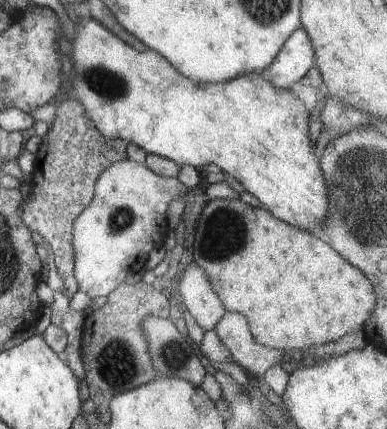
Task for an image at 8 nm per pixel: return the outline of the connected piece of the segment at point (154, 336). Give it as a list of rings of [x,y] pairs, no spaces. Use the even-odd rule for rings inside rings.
[[[147,316],[140,323],[140,328],[147,337],[148,352],[158,375],[181,378],[201,386],[207,371],[195,353],[197,347],[189,337],[179,332],[173,320],[168,317]]]

